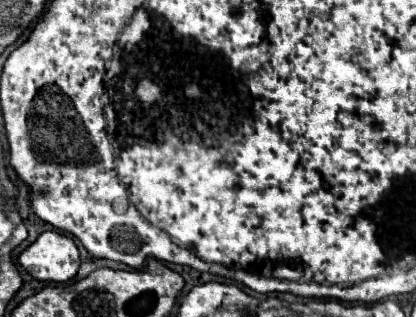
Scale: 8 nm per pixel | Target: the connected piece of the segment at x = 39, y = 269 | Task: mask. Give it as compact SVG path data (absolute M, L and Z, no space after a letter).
M48 230L18 256L18 262L38 280L66 282L76 276L80 254L72 238Z

